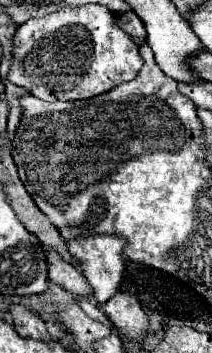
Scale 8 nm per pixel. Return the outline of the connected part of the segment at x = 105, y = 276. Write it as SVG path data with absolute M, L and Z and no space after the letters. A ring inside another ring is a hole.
M88 235L88 237L76 237L68 243L70 253L80 261L82 265L82 273L86 275L88 283L94 289L94 299L98 305L106 303L118 289L120 281L122 281L122 273L124 273L124 245L128 241L120 239L118 235Z

